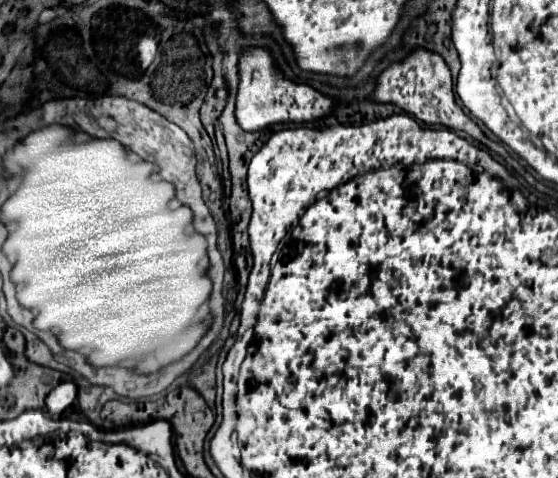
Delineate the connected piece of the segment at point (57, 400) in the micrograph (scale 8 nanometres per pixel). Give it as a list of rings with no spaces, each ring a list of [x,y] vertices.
[[[62,381],[58,383],[48,395],[46,395],[46,407],[50,415],[60,415],[66,407],[72,405],[72,401],[77,397],[77,387],[72,381]]]

